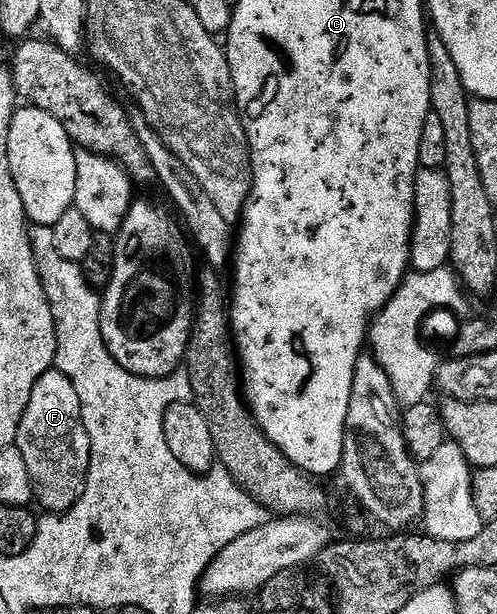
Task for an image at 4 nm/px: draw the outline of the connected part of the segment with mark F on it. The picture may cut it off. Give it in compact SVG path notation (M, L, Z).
M59 368L47 370L38 380L30 396L30 404L24 411L22 434L32 445L31 457L34 459L34 478L38 483L38 502L59 516L79 504L84 490L88 487L88 474L92 470L92 437L84 423L84 399L80 398L75 384Z

